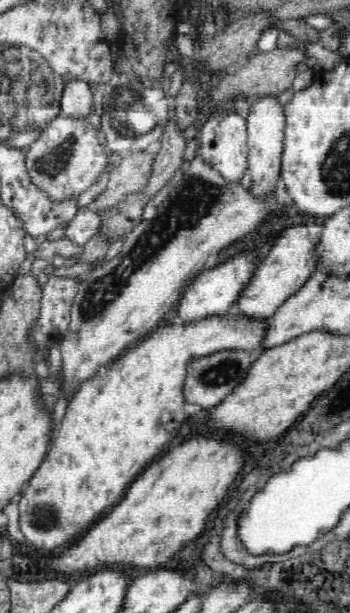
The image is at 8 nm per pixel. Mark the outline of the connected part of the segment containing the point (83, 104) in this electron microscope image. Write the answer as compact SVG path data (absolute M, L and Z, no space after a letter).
M71 80L61 98L61 114L73 119L87 119L93 114L93 90L87 81Z

